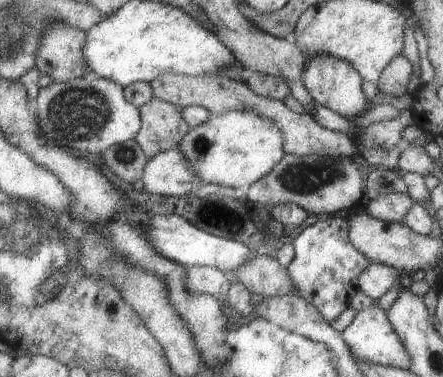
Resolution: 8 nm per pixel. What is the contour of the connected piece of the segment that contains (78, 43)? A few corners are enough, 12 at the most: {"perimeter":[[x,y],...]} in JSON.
{"perimeter":[[62,22],[42,36],[37,67],[66,82],[90,74],[86,30]]}

